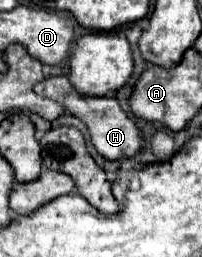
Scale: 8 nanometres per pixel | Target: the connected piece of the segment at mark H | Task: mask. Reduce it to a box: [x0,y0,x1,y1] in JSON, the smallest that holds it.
[33,76,141,160]

